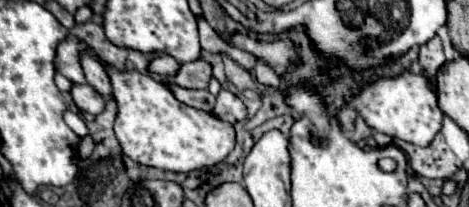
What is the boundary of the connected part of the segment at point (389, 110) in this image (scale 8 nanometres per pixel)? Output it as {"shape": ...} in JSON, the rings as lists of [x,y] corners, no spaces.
{"shape":[[[404,70],[398,76],[382,76],[374,82],[366,82],[362,84],[360,92],[346,102],[346,106],[356,110],[372,130],[412,142],[416,146],[430,146],[434,136],[440,132],[444,118],[442,110],[438,108],[436,92],[430,90],[422,70]]]}

